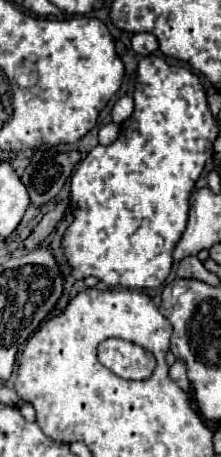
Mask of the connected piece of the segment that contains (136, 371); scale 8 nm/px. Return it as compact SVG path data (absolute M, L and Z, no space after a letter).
M108 338L98 346L98 360L114 374L128 380L146 380L156 366L150 352L120 338Z

